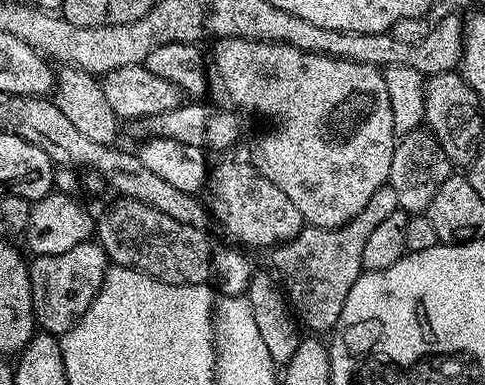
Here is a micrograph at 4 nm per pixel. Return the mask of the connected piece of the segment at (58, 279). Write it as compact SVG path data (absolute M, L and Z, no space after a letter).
M91 240L84 244L76 244L76 248L68 252L60 252L60 256L39 254L33 261L29 263L28 269L35 323L47 334L66 334L78 323L80 316L88 312L92 300L96 300L100 292L108 269L104 248L99 246L97 241Z

